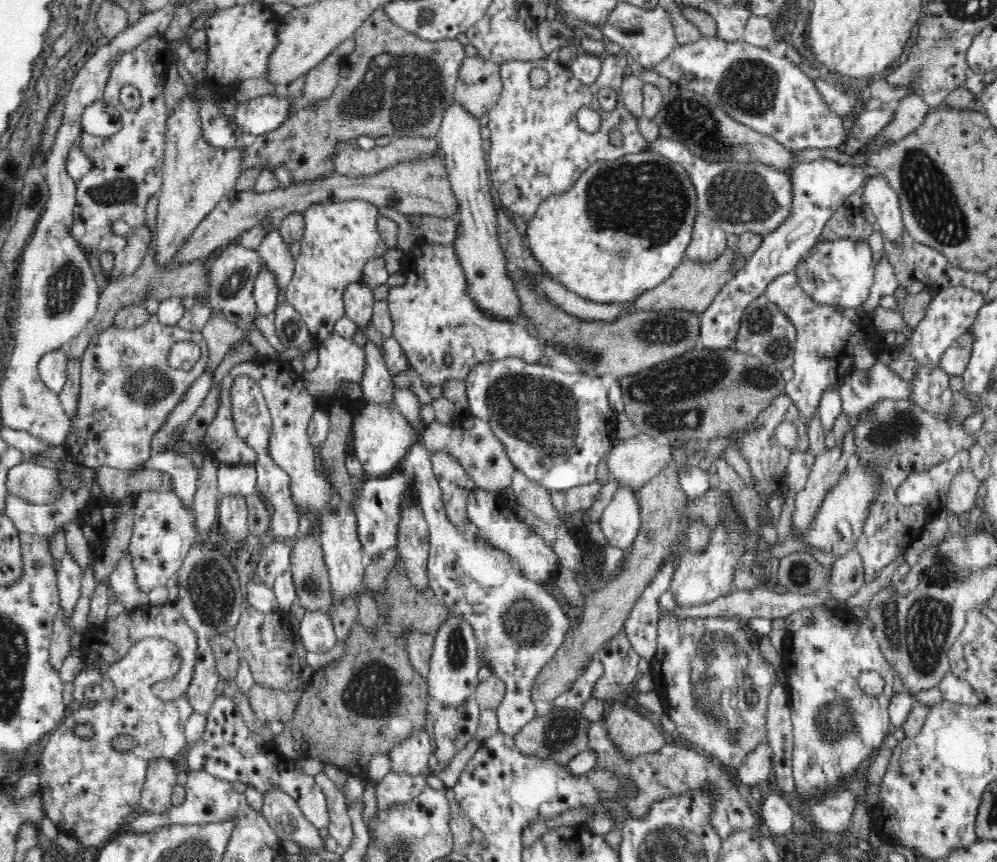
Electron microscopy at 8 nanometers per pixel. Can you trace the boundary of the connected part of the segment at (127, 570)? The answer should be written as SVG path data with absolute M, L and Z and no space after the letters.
M129 552L112 570L106 583L110 584L110 590L118 602L123 602L126 609L136 609L149 604L148 595L138 587L134 567L131 563Z

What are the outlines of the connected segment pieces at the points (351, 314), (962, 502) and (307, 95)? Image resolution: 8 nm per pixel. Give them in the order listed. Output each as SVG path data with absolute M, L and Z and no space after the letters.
M364 282L350 283L344 289L346 317L356 323L360 332L371 324L375 302L373 289Z
M970 468L958 471L951 480L945 507L949 512L960 514L976 503L980 481Z
M332 51L317 67L311 68L305 77L303 98L311 104L319 98L329 97L334 92L340 77L340 57Z

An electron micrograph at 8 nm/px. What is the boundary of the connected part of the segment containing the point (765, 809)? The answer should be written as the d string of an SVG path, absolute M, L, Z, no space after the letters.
M780 792L763 798L759 810L766 832L777 835L791 834L797 828L797 818Z

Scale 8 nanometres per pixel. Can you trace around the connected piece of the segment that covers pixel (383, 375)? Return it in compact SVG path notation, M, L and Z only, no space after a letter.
M370 340L364 344L365 366L361 388L363 400L371 402L392 401L393 381L383 354Z

